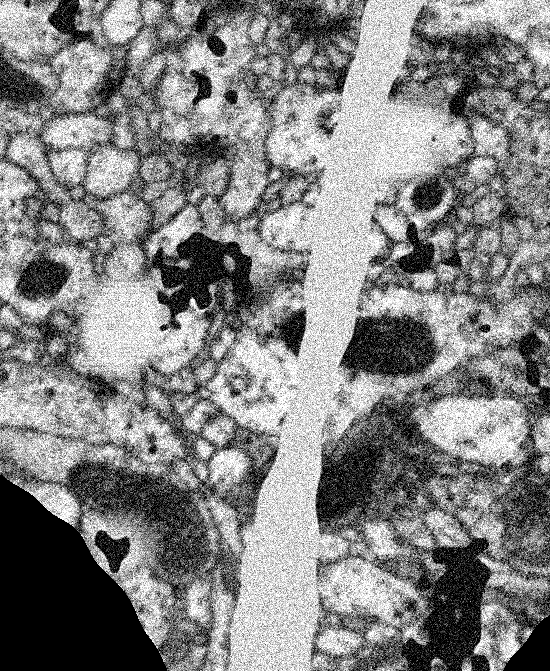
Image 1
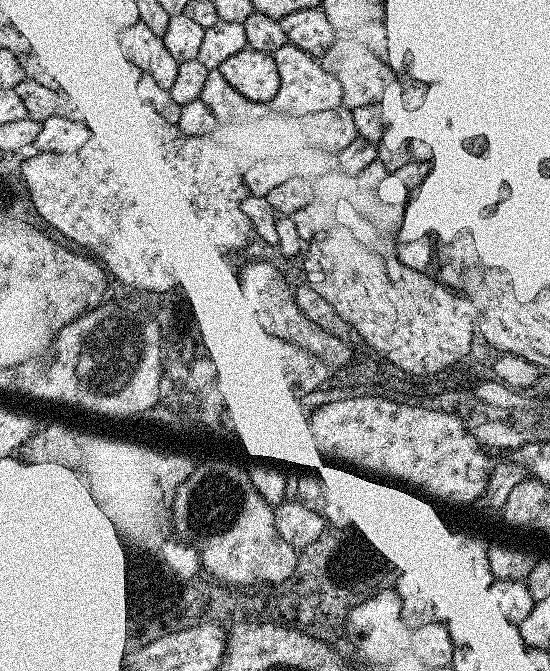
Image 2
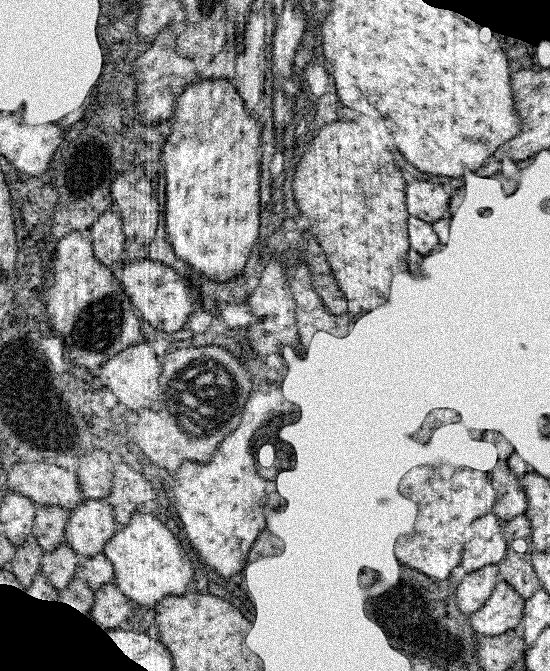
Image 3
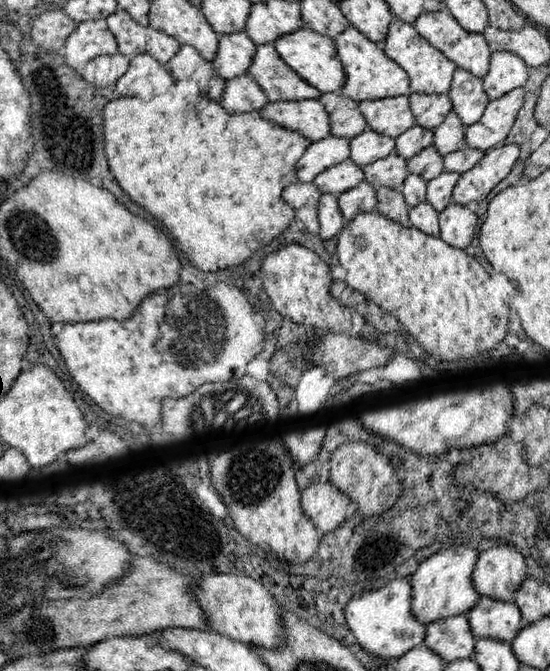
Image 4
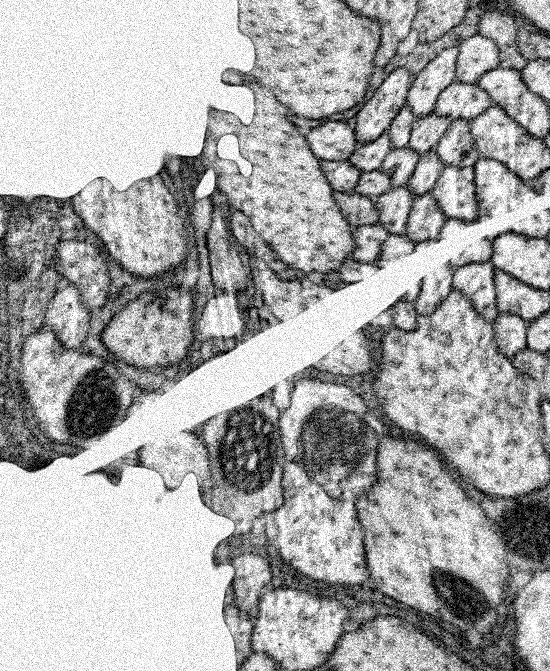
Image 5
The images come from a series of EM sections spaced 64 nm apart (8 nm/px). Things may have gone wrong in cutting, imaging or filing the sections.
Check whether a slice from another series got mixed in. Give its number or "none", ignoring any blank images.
1

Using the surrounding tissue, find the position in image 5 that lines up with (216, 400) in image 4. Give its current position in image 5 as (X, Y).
(272, 455)

